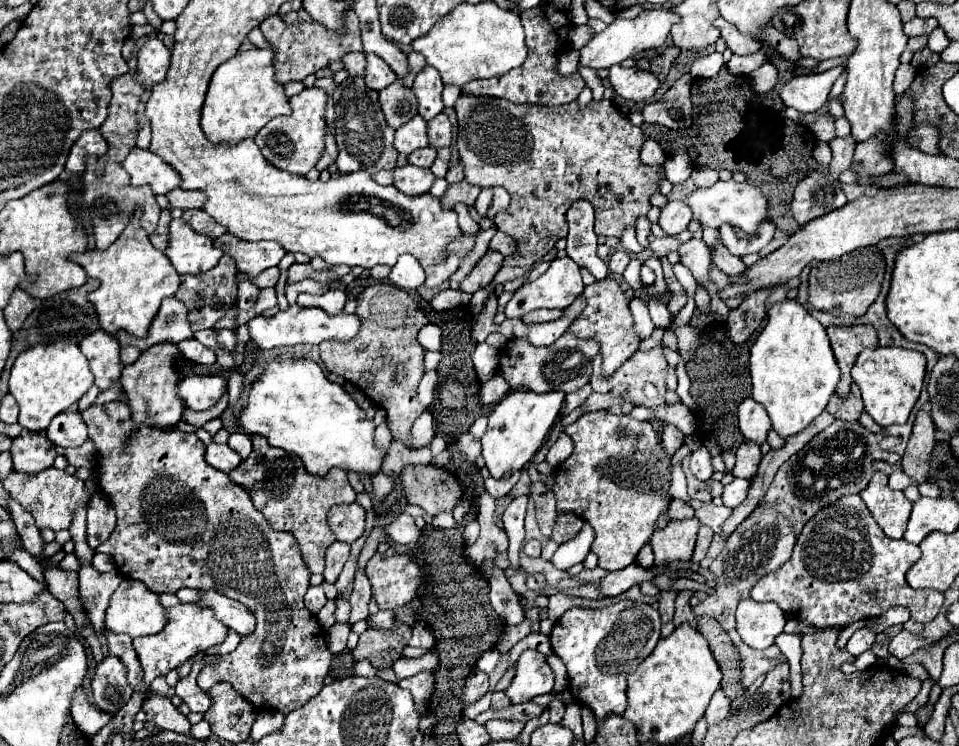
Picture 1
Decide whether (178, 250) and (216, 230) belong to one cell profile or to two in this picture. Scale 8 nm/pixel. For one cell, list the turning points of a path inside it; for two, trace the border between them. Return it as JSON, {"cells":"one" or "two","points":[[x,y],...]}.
{"cells":"two","points":[[182,217],[195,232],[206,234],[214,239]]}

